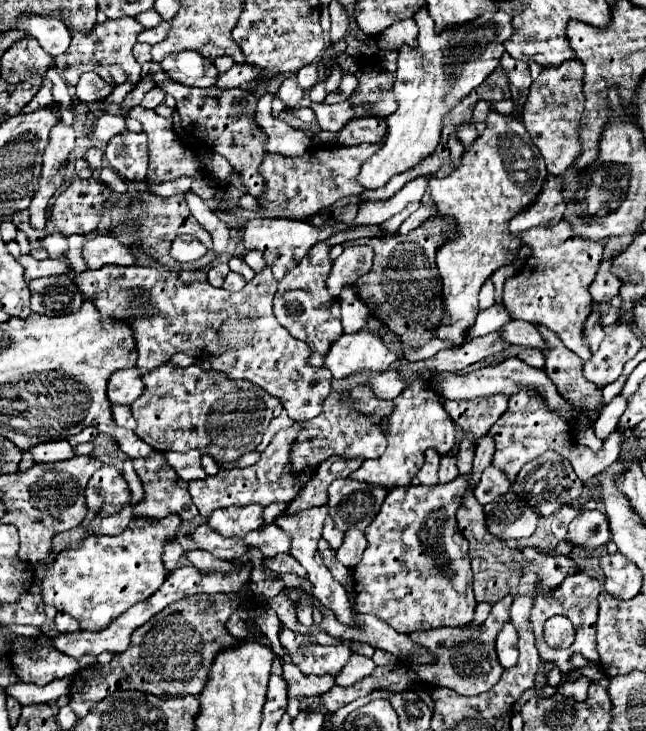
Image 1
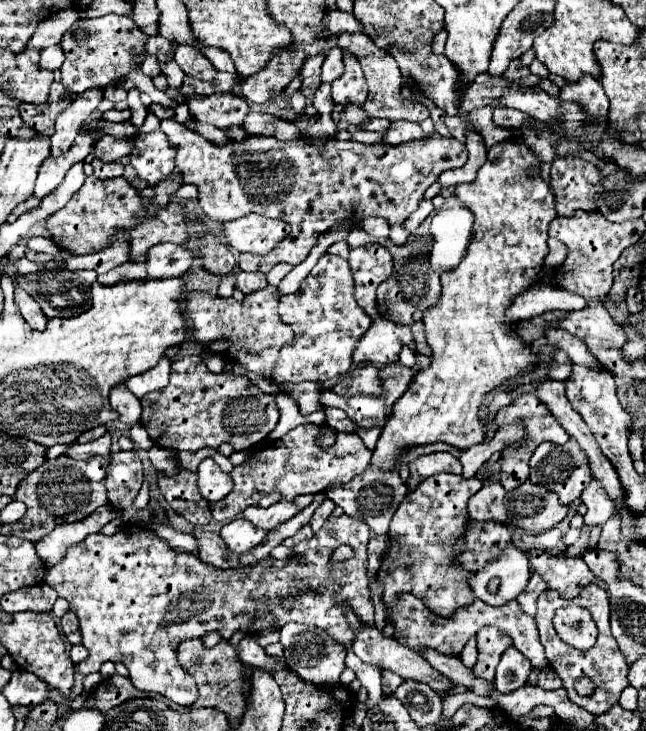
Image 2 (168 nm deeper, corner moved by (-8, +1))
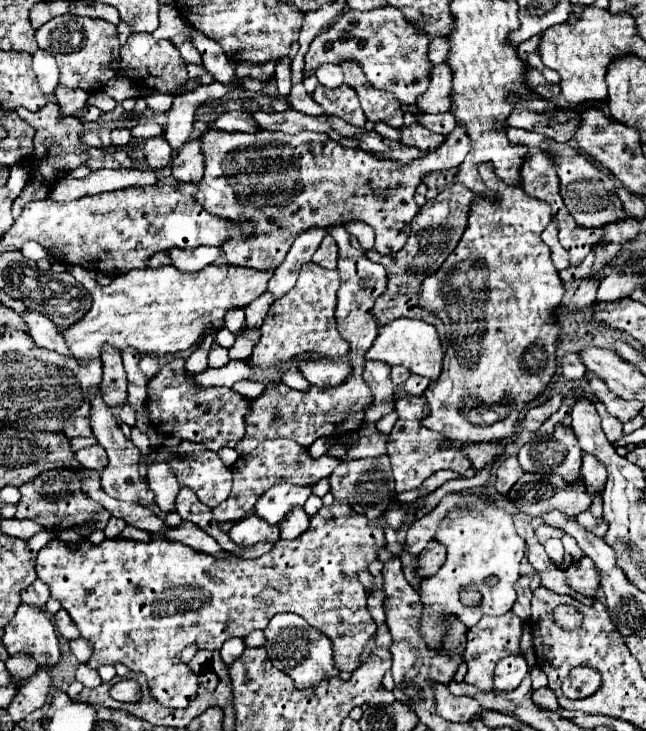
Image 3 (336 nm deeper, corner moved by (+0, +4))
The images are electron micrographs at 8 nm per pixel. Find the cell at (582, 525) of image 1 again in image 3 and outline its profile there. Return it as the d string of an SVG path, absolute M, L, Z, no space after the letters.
M583 454L581 476L583 476L583 482L585 482L587 490L591 492L591 496L595 496L605 486L607 470L605 470L605 466L597 458L593 458L593 454Z

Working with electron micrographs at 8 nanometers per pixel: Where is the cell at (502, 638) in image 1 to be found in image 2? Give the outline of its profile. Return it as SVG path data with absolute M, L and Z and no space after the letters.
M509 647L497 665L497 675L495 675L495 689L499 693L509 693L525 685L527 677L531 673L529 659L517 651L515 647Z

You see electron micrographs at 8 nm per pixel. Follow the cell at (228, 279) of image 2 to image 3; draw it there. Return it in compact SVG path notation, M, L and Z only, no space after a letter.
M207 334L205 342L201 342L201 346L197 346L197 350L187 358L187 362L185 362L185 374L187 376L195 376L195 374L209 368L207 354L209 354L209 348L211 348L213 340L215 340L215 334Z

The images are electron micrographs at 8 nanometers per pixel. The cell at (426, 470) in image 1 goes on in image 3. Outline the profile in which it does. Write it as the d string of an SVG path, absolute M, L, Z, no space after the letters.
M397 386L395 388L395 412L399 418L397 418L393 432L389 434L387 454L391 458L397 492L405 492L405 490L413 490L413 488L421 486L431 474L435 474L439 470L453 470L453 472L463 474L465 470L471 468L471 460L461 452L463 444L457 444L457 442L445 444L445 442L449 442L449 438L445 438L443 434L437 434L421 424L421 420L425 416L429 416L427 402L425 402L423 394L409 396L403 390L403 386Z

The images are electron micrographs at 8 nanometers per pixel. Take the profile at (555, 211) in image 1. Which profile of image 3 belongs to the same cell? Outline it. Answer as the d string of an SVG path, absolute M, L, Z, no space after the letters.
M555 142L553 150L549 154L555 162L555 168L557 168L557 174L561 180L563 202L569 208L571 216L579 224L583 224L587 228L597 228L607 222L617 222L619 218L623 218L625 210L623 210L623 204L617 196L617 182L609 170L603 170L601 166L593 164L587 156L583 156L581 152L577 152L569 144Z

